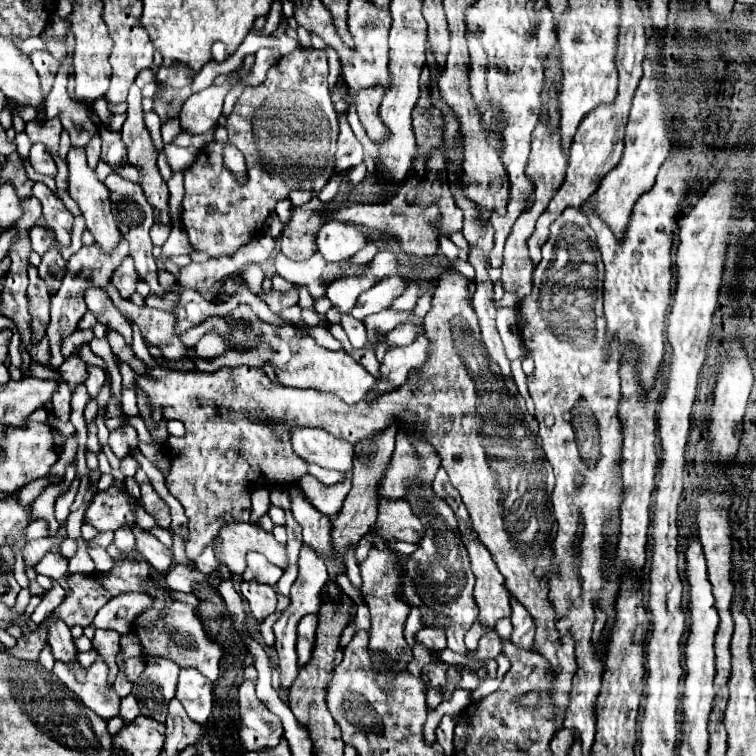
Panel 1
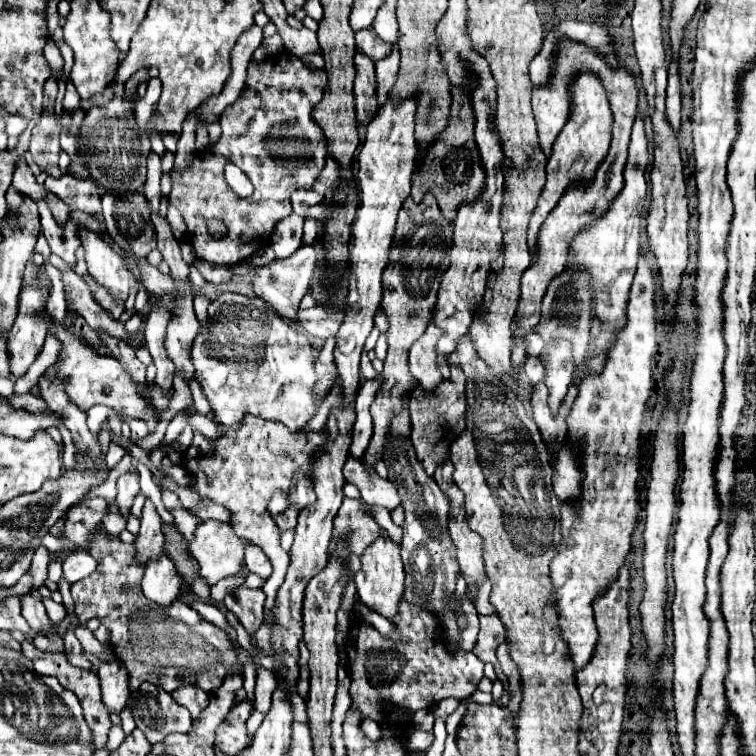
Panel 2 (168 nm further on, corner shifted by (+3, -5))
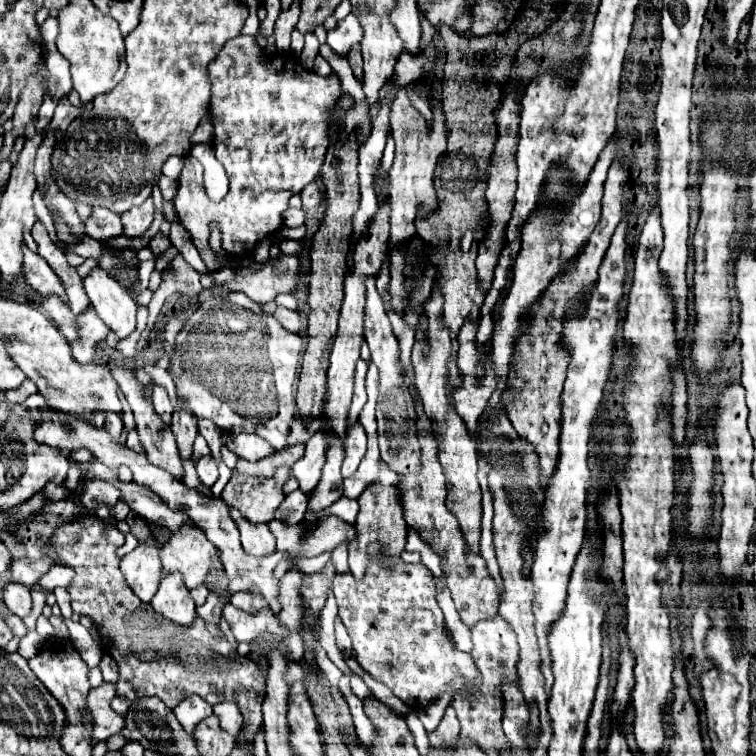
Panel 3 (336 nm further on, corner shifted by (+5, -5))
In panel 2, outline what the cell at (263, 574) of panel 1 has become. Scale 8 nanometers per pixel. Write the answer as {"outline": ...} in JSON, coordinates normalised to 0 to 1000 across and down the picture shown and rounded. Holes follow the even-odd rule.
{"outline":[[[332,720],[329,725],[324,725],[324,746],[327,746],[327,751],[332,757],[343,759],[345,765],[356,765],[358,762],[358,741],[337,720]]]}

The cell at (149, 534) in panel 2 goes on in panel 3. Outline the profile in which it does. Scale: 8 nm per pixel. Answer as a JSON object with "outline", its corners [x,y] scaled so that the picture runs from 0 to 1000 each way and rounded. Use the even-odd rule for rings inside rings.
{"outline":[[[202,712],[184,717],[184,722],[176,730],[171,730],[168,735],[163,735],[163,741],[160,741],[160,757],[163,757],[165,767],[168,767],[168,772],[173,775],[173,780],[189,796],[197,796],[200,788],[210,778],[210,767],[216,765],[216,749],[213,749],[213,741],[210,741],[210,722],[208,722],[208,717]]]}

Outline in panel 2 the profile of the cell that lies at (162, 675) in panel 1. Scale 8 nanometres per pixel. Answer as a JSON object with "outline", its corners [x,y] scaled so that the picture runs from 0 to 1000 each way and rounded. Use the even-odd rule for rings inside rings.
{"outline":[[[181,913],[171,923],[171,939],[181,955],[181,963],[192,968],[200,984],[208,984],[213,974],[226,968],[250,968],[253,947],[250,940],[231,931],[226,921],[200,921],[189,923],[189,915]]]}

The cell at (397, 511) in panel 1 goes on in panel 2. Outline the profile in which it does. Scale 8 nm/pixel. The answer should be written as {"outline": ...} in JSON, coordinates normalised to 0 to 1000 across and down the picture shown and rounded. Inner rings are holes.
{"outline":[[[456,659],[443,683],[440,720],[446,720],[451,709],[462,709],[462,730],[478,735],[483,725],[504,709],[504,698],[493,688],[493,683],[480,677],[480,667],[475,661]]]}

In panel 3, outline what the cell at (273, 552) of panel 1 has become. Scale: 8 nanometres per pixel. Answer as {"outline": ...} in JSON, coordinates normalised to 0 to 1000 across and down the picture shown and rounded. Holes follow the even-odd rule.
{"outline":[[[239,696],[213,728],[216,754],[239,757],[250,780],[271,772],[279,759],[282,735],[292,735],[292,728],[279,720],[263,696]]]}

